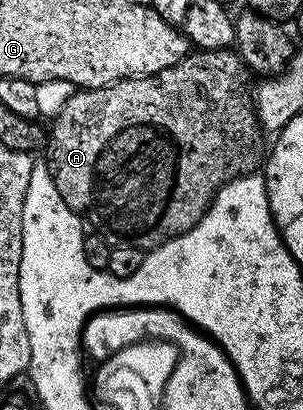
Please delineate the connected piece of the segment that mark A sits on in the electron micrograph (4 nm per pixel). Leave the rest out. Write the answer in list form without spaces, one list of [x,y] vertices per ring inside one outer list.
[[[197,49],[175,65],[154,75],[137,75],[134,79],[120,79],[118,83],[109,83],[106,87],[87,87],[74,90],[67,105],[60,107],[54,114],[57,116],[54,117],[53,127],[51,123],[51,130],[47,135],[47,152],[49,151],[47,166],[49,174],[55,181],[55,189],[59,189],[59,197],[63,197],[63,201],[67,201],[67,205],[73,211],[87,219],[89,215],[91,222],[98,223],[102,227],[97,226],[102,232],[108,233],[113,239],[117,238],[114,240],[132,247],[142,249],[162,247],[167,240],[187,233],[205,216],[214,197],[217,196],[219,188],[226,187],[232,179],[238,179],[241,175],[254,174],[262,162],[261,135],[263,136],[263,129],[255,114],[250,87],[249,91],[247,89],[249,78],[251,78],[250,72],[236,50],[202,51]]]

